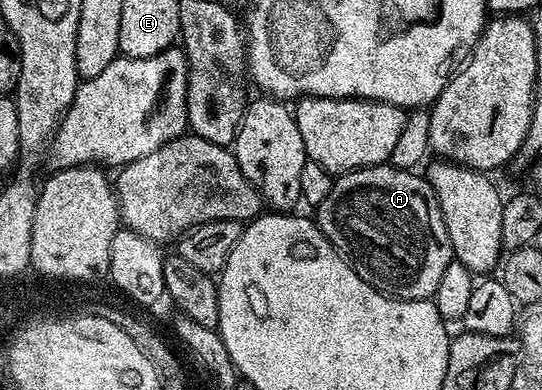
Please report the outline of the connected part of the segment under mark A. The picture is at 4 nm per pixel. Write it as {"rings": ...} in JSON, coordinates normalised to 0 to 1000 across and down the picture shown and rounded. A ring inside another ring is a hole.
{"rings":[[[705,423],[701,428],[661,428],[657,438],[638,438],[637,446],[620,451],[611,495],[603,495],[603,505],[581,536],[581,569],[592,585],[592,595],[607,610],[614,636],[644,672],[648,690],[655,690],[655,700],[662,700],[662,710],[670,710],[670,721],[677,721],[677,731],[729,767],[797,767],[810,731],[810,710],[817,710],[817,690],[825,690],[825,679],[838,672],[836,641],[828,626],[825,587],[810,536],[810,515],[795,485],[790,456],[777,451],[775,459],[760,436]]]}

